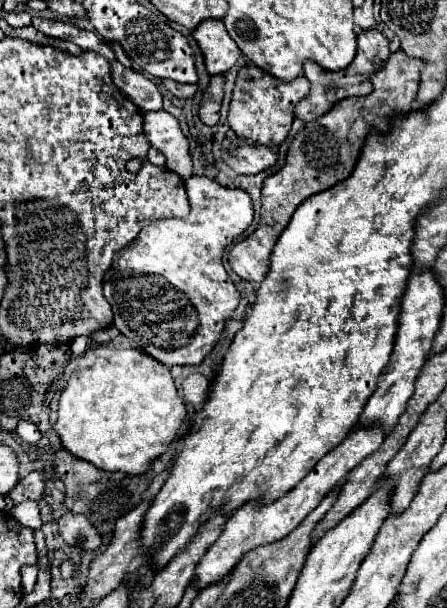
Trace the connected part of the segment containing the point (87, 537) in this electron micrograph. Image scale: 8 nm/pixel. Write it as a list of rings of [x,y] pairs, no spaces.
[[[68,512],[58,520],[60,536],[74,548],[80,550],[98,550],[102,544],[102,536],[94,526],[90,526],[88,518],[84,514]]]

